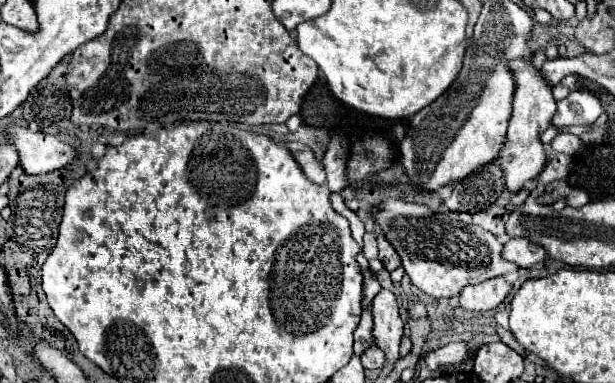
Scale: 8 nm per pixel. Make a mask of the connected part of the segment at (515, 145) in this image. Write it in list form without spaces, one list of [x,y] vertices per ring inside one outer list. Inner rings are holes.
[[[512,59],[508,63],[510,73],[514,75],[514,99],[512,99],[512,115],[508,121],[508,141],[504,143],[498,161],[500,167],[506,171],[506,187],[516,193],[522,187],[526,187],[528,181],[536,179],[542,169],[548,163],[548,155],[544,145],[540,143],[538,135],[550,127],[552,115],[556,111],[556,101],[552,97],[552,87],[546,83],[546,79],[540,75],[540,69],[532,65],[532,59]]]

